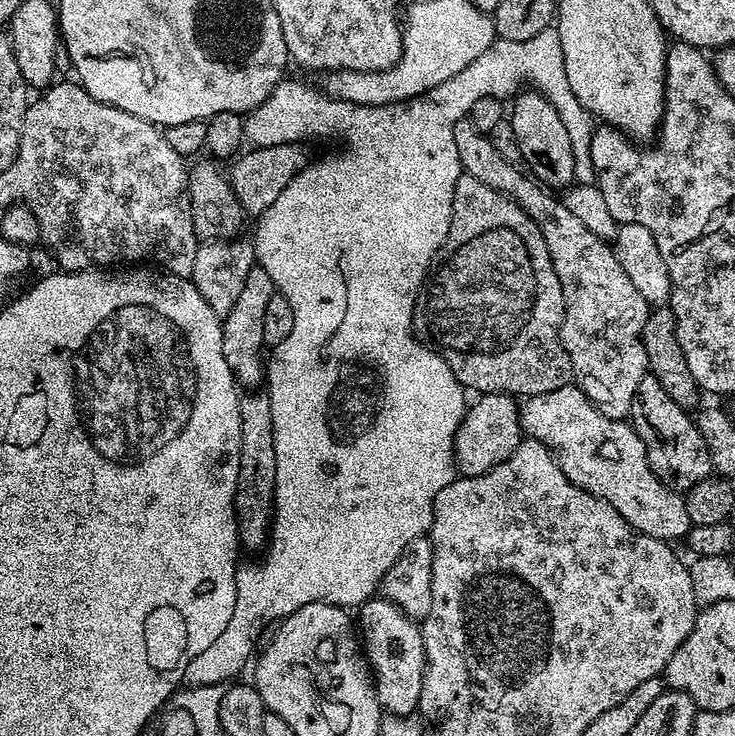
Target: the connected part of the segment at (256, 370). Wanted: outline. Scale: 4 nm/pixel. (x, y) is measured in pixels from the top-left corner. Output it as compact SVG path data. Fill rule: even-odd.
M253 266L248 272L246 286L242 286L242 294L238 294L238 302L234 302L234 310L222 317L222 354L226 354L226 366L230 366L232 377L244 390L256 390L266 380L266 345L262 334L262 317L266 314L266 306L270 298L277 296L277 290L270 274L259 266Z

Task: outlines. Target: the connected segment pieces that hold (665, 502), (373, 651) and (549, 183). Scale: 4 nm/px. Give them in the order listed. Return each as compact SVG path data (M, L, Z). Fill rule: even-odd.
M569 382L558 390L527 397L520 404L520 431L527 439L542 442L549 450L558 454L562 474L566 474L566 478L570 478L574 486L594 494L594 498L610 502L610 506L614 506L614 510L618 510L618 514L626 518L626 522L635 532L665 542L677 542L676 540L683 541L687 537L688 529L693 527L686 514L684 496L666 487L656 477L646 458L646 446L642 438L638 438L631 423L627 419L606 418L606 414L602 414L602 410L592 405L590 398L586 398L586 394L577 388L575 383Z
M383 598L367 600L365 604L359 605L359 612L358 632L362 637L362 651L367 659L373 681L376 685L376 697L381 709L385 713L392 713L395 716L401 717L407 717L410 714L408 712L415 713L420 707L424 671L428 665L426 662L424 639L420 633L421 625L413 620L411 616L406 615L392 600Z
M524 90L511 101L510 119L518 149L521 150L521 161L528 163L527 171L548 188L571 185L576 179L574 149L570 147L570 134L566 134L566 125L562 123L562 118L558 118L556 107L541 92Z

